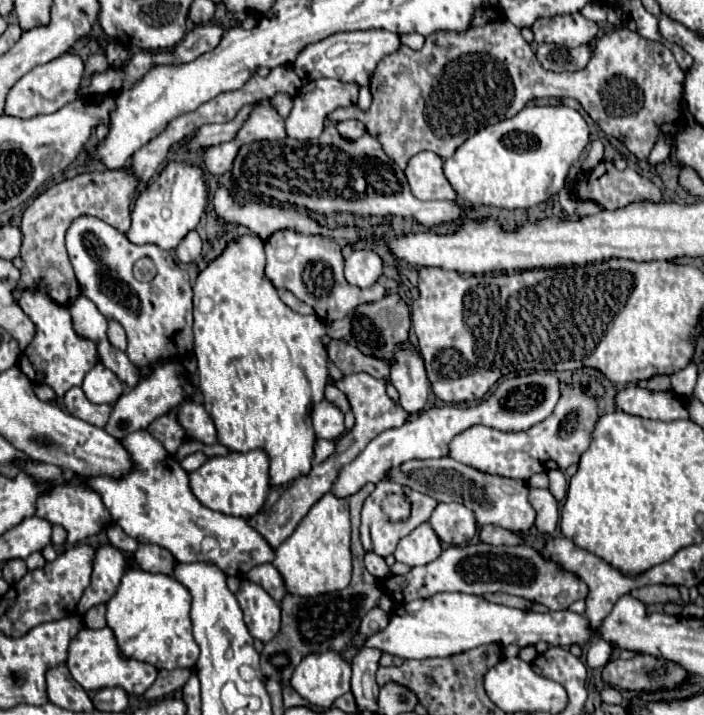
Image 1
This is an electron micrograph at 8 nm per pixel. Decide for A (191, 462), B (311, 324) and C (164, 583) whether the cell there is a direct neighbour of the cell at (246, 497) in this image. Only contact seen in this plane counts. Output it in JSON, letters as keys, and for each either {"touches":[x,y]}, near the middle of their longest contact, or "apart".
{"A":{"touches":[199,467]},"B":{"touches":[265,454]},"C":"apart"}

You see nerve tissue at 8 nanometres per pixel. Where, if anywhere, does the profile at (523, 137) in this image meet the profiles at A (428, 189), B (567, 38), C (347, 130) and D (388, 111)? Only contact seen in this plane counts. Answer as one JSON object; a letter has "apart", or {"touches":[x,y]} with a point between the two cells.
{"A":{"touches":[449,181]},"B":"apart","C":"apart","D":{"touches":[483,128]}}

